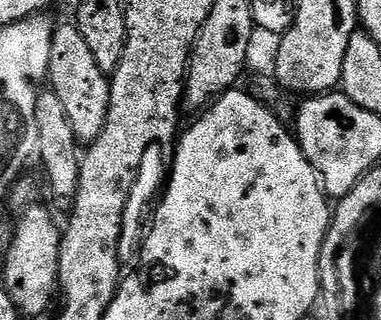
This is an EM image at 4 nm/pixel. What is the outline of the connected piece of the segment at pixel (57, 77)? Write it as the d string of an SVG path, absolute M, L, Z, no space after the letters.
M76 24L58 25L54 29L47 82L63 100L63 108L67 108L67 116L73 123L104 122L109 107L110 79L101 71L99 64L95 64L95 56L91 56L91 48L87 48L87 40L83 40Z

